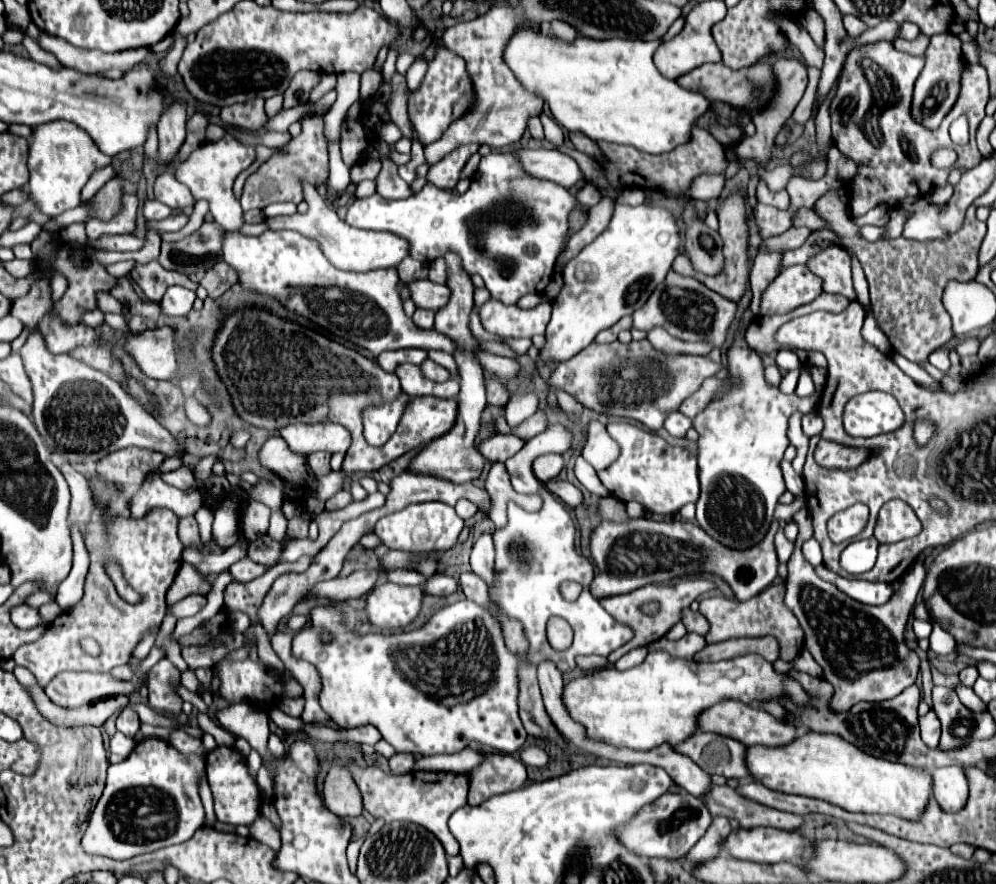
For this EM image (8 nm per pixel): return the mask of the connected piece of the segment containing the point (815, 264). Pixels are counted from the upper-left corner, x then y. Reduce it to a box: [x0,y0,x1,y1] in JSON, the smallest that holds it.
[807,247,855,301]

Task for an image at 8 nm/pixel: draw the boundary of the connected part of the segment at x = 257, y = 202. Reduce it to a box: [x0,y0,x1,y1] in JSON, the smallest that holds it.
[243,119,329,209]

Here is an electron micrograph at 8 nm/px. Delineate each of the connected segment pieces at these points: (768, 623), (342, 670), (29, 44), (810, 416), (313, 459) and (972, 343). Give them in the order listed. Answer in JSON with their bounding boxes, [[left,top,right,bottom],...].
[[701,583,803,661],[291,599,527,757],[23,35,63,69],[801,411,823,437],[308,451,331,477],[955,338,980,356]]

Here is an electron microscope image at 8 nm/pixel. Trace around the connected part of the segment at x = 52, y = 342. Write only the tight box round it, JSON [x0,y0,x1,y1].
[39,315,97,353]

